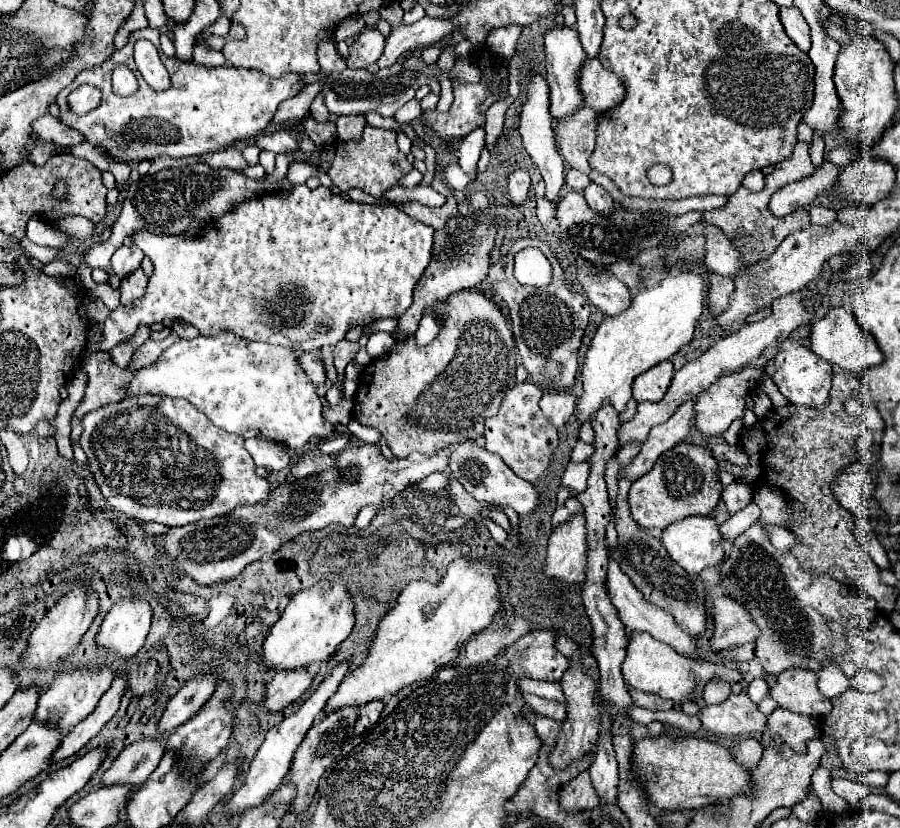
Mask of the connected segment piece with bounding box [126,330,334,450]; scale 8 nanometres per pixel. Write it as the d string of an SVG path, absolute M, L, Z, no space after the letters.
M226 330L216 336L174 342L152 366L134 374L126 394L130 398L142 394L184 398L226 432L242 438L276 440L290 450L300 450L312 436L330 438L334 434L334 426L322 416L322 402L314 384L302 376L294 350L248 342Z

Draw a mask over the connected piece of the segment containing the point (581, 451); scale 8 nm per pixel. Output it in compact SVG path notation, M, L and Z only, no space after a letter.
M580 440L580 442L576 444L576 448L572 450L572 456L570 456L570 458L572 458L574 462L582 462L582 460L586 460L588 456L592 456L592 452L594 452L594 446Z

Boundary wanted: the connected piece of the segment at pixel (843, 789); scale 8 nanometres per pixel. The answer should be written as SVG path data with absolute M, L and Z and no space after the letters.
M832 778L832 790L848 802L850 808L856 808L868 794L866 784L856 782L856 780L846 780L846 778Z

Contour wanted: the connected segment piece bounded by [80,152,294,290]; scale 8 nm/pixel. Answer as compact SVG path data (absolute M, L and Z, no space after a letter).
M292 152L276 155L275 169L270 174L268 182L256 182L242 172L232 172L232 170L208 170L204 164L188 164L188 166L178 166L170 170L160 170L156 174L146 174L140 176L138 180L130 182L124 190L124 204L122 212L112 228L112 236L108 242L96 242L90 244L84 254L80 256L80 262L84 262L90 268L102 268L108 272L108 284L118 290L120 280L114 274L110 266L110 258L116 252L116 248L122 244L126 236L132 234L132 230L148 230L152 234L182 234L192 220L212 220L220 218L220 214L226 214L232 210L232 206L238 206L244 202L244 198L256 198L256 194L264 194L276 188L276 182L282 178L282 174L288 172L290 164L294 162Z

